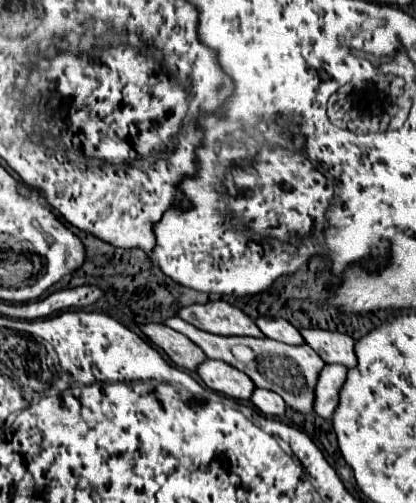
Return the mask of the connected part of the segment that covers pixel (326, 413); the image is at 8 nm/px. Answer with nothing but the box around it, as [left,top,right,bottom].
[313,365,347,419]

